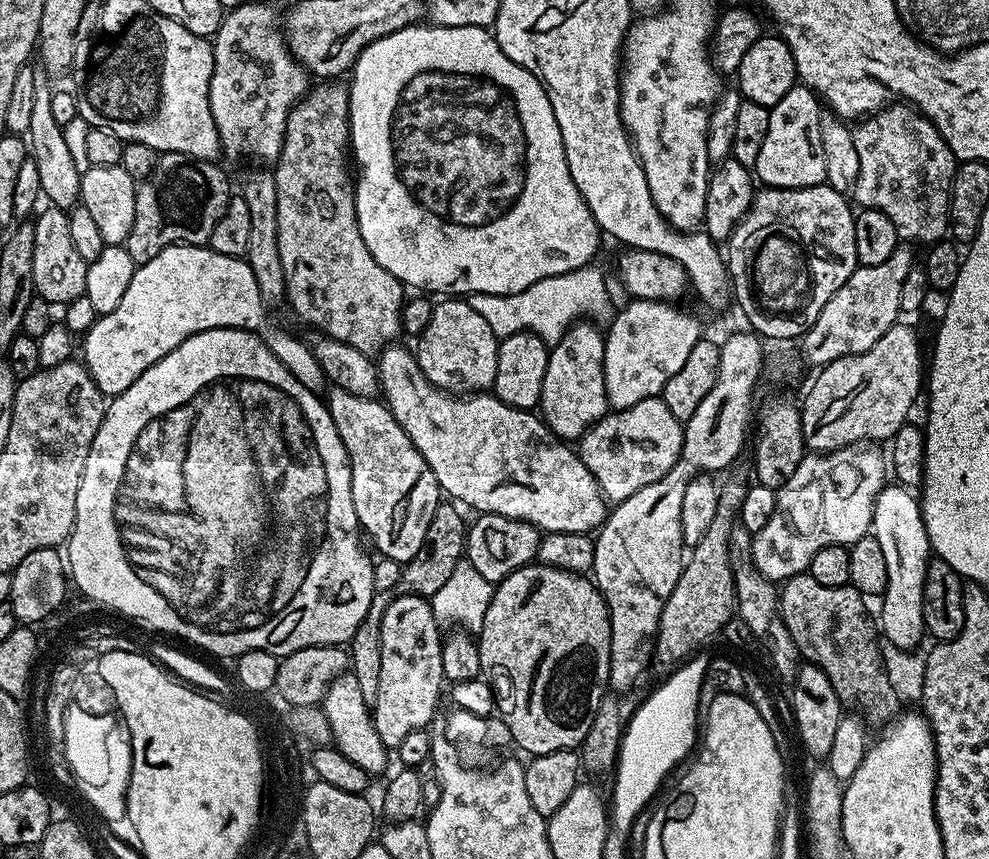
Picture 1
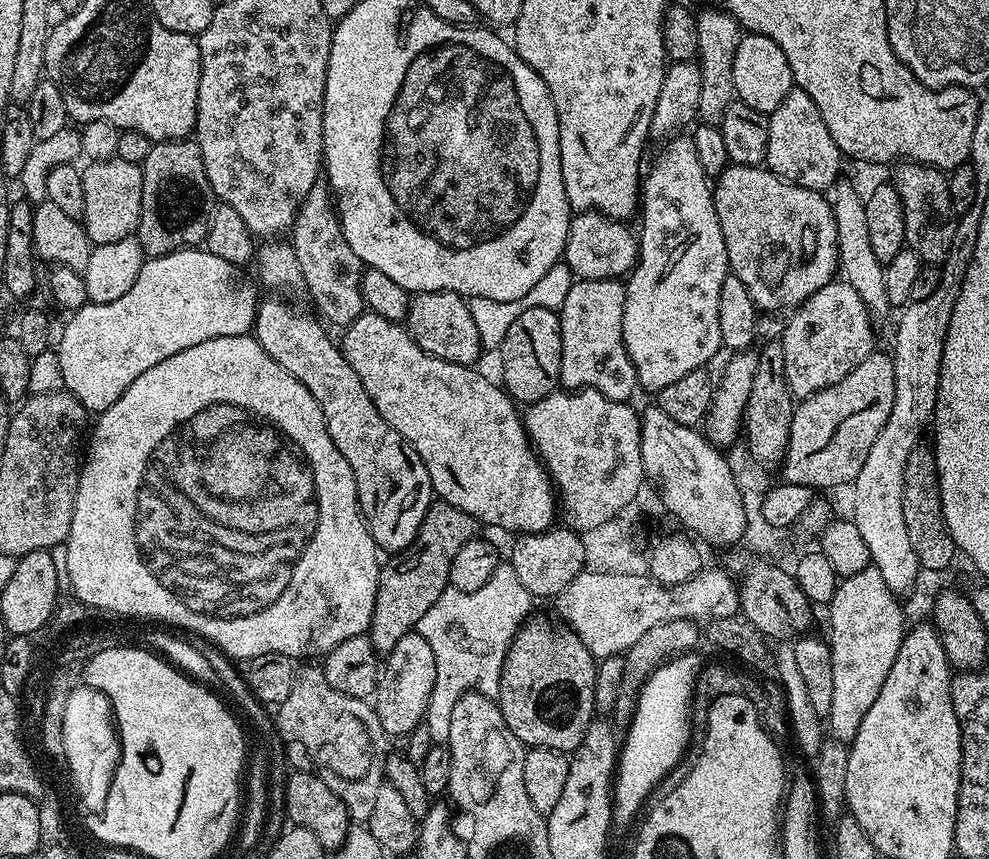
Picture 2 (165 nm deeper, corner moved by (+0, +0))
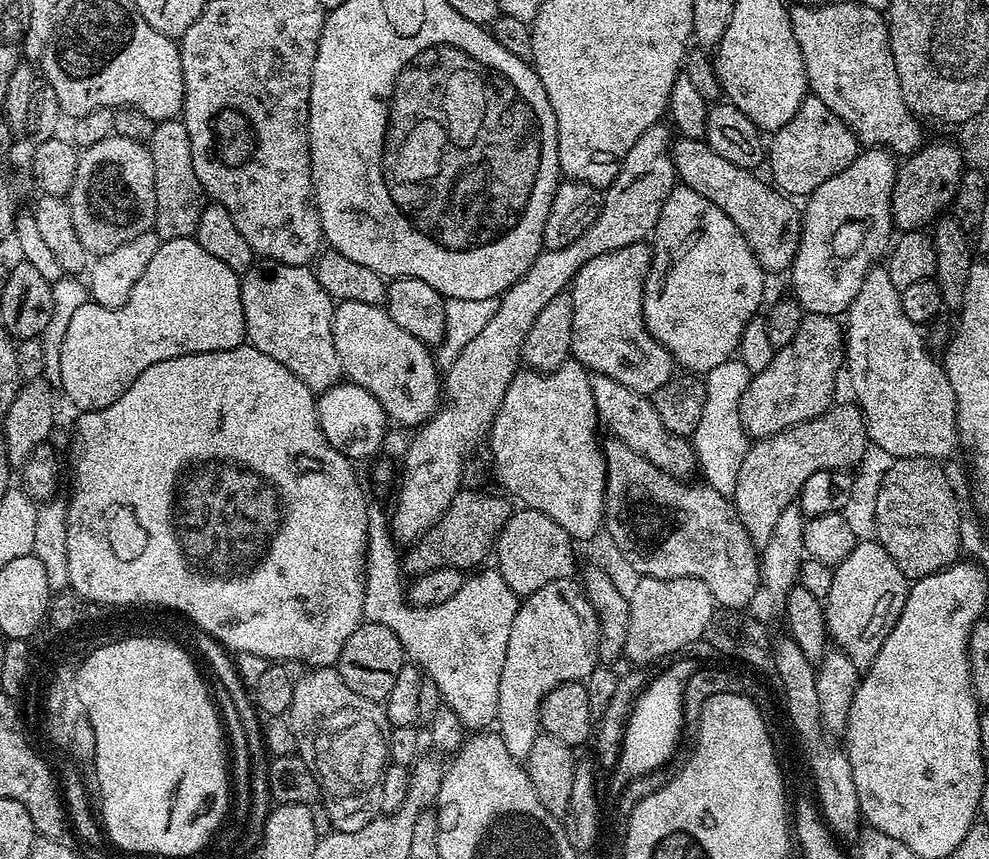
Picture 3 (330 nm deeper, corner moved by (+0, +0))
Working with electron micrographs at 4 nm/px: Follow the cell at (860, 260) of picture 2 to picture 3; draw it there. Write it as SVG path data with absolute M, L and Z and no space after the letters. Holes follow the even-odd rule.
M873 266L865 276L862 282L861 290L857 297L850 302L850 306L846 311L846 339L844 341L844 355L846 357L846 376L848 372L848 380L852 383L852 392L855 403L864 414L864 421L868 427L868 438L873 445L876 444L882 451L888 455L888 458L926 458L927 460L935 460L944 462L949 459L955 448L958 448L960 439L960 431L956 425L956 399L954 398L954 386L950 382L950 378L944 373L944 365L939 359L932 360L932 356L928 353L928 348L924 345L924 340L920 337L921 329L914 323L910 322L910 318L906 318L906 313L902 310L902 298L900 297L901 289L894 286L894 282L890 282L890 274L887 267Z

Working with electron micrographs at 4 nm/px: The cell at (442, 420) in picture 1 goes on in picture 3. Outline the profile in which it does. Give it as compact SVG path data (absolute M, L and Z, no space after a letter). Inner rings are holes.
M339 301L332 313L332 333L334 334L334 350L338 350L338 358L344 367L344 376L351 383L361 384L382 406L389 421L405 424L408 430L415 429L436 412L442 400L442 372L438 367L429 345L423 344L414 334L406 334L394 318L381 305L366 302Z

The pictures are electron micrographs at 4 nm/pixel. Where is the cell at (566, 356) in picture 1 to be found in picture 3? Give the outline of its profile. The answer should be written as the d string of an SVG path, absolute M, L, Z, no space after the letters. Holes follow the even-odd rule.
M647 243L622 246L622 250L610 250L610 254L598 254L598 258L590 258L590 262L578 270L570 285L574 306L571 359L588 369L589 373L614 378L614 382L622 382L622 386L646 397L651 397L652 393L666 386L666 382L674 375L672 355L644 325L644 283L651 265L652 250Z

